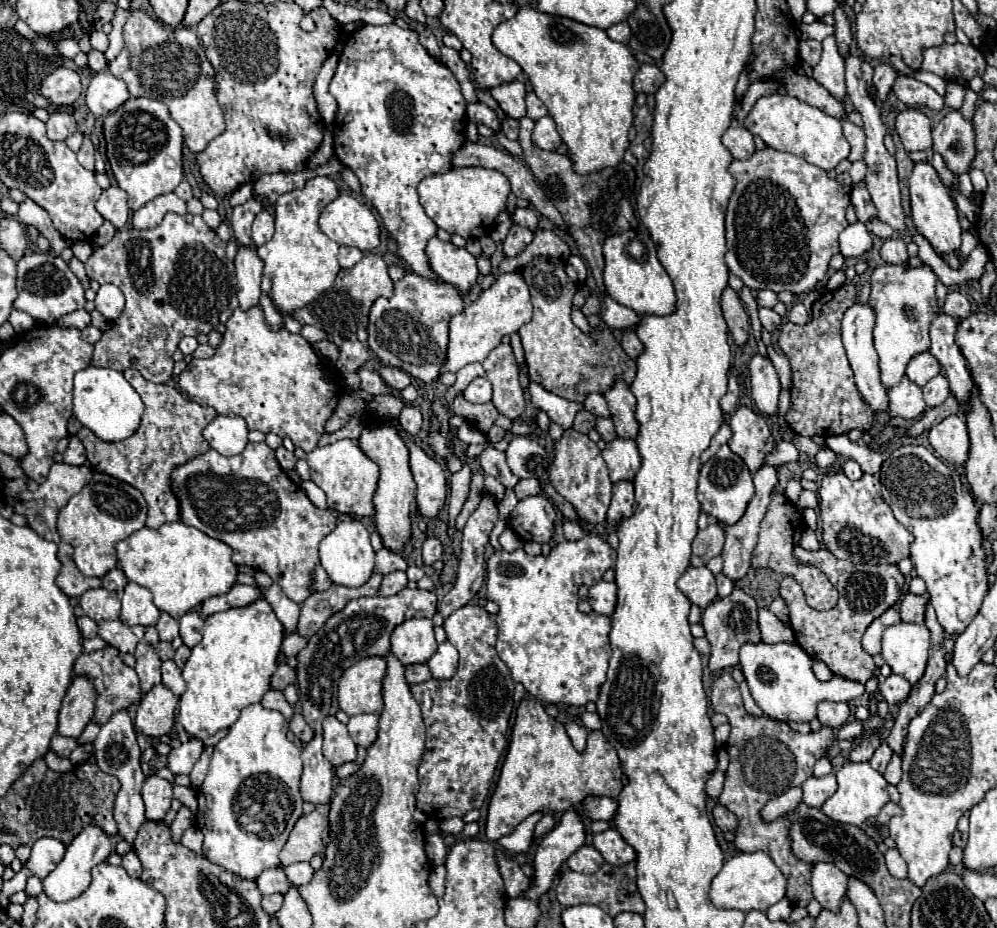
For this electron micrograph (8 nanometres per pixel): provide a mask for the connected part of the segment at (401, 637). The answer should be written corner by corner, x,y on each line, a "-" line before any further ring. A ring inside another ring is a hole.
427,618
405,620
391,638
391,652
403,664
425,664
437,650
433,622

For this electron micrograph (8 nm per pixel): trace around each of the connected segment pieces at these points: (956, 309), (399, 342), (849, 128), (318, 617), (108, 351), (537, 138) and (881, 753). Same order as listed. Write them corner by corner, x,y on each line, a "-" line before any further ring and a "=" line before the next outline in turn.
951,290
951,292
947,294
943,312
949,314
949,316
953,316
953,318
967,318
967,316
973,314
971,302
967,300
967,296
963,296
963,294
957,292
957,290
=
407,272
399,282
395,282
395,292
389,300
379,298
373,304
371,314
369,314
369,346
381,358
383,364
401,368
407,374
411,374
423,382
433,382
441,374
441,366
445,362
449,320
455,314
459,314
463,308
465,308
465,302
451,284
431,282
427,278
421,278
415,272
=
841,120
841,124
843,124
843,134
845,134
847,142
851,144
851,154
847,160
849,162
861,160
865,154
865,132
863,132
863,128
851,124
849,120
=
373,574
369,578
369,582
365,586
359,586
359,588
347,588
347,586
333,584
325,592
311,594
301,606
297,634
303,638
311,638
325,624
325,620
329,616
337,614
339,610
343,610
349,600
355,600
361,596
377,596
381,578
383,578
381,574
=
169,212
157,228
123,228
109,244
93,250
85,268
91,280
115,284
127,298
123,314
95,344
91,364
119,372
137,368
155,384
171,380
173,352
183,336
209,334
239,306
235,268
225,258
225,242
201,216
185,218
=
543,116
541,120
535,122
533,142
541,150
557,150
561,146
561,138
559,138
559,134
555,130
555,122
553,122
551,116
=
881,742
881,746
875,750
875,754
873,754
873,758
869,760
869,764
877,770
877,772
885,772
885,766
889,764
889,760
891,760
891,754
893,754
893,750
889,748
889,746
885,746
885,742

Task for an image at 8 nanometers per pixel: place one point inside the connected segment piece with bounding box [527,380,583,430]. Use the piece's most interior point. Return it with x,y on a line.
561,411

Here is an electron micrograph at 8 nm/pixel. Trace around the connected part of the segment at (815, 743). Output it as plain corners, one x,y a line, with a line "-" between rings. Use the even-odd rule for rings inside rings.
723,672
711,692
711,706
715,712
725,714
731,724
731,734
725,744
729,752
729,768
725,772
725,784
721,792
721,806
731,810
737,816
735,846
743,852
763,850
771,856
775,866
787,878
787,898
793,906
807,906
813,898
811,894
811,872
813,866
797,860
789,844
789,820
779,818
775,822
765,822
761,818
761,808
767,800
787,792
791,786
801,786
807,778
813,776
813,766
821,756
827,756
827,750
835,738
833,730
823,726
819,732
799,734
791,730
785,722
773,720
769,716
755,718
743,708
741,692
737,682
729,672

